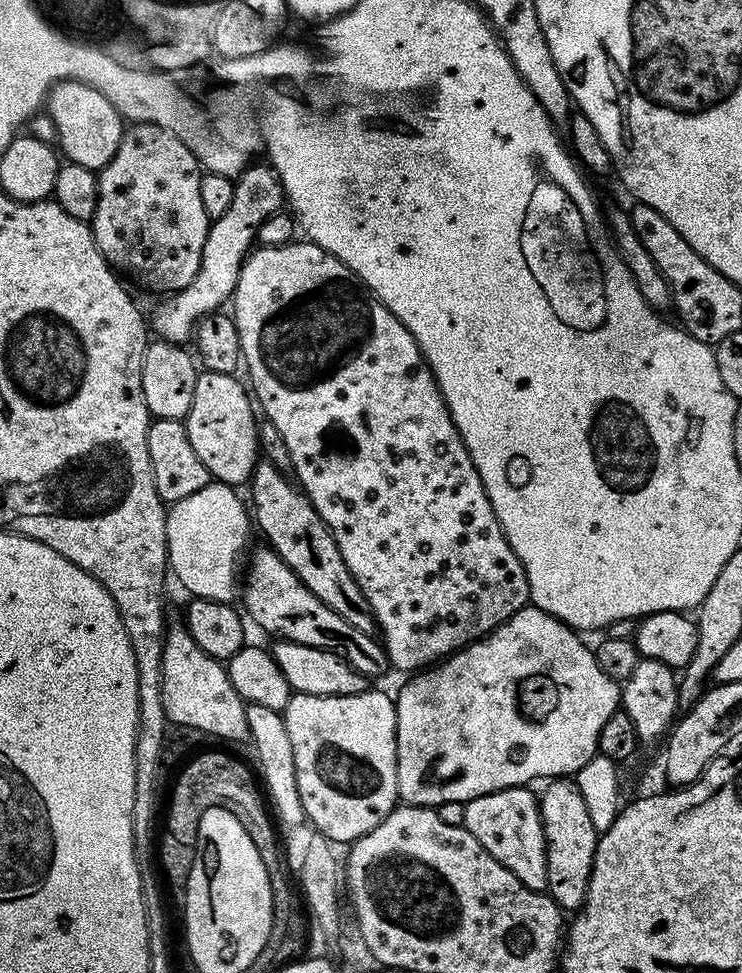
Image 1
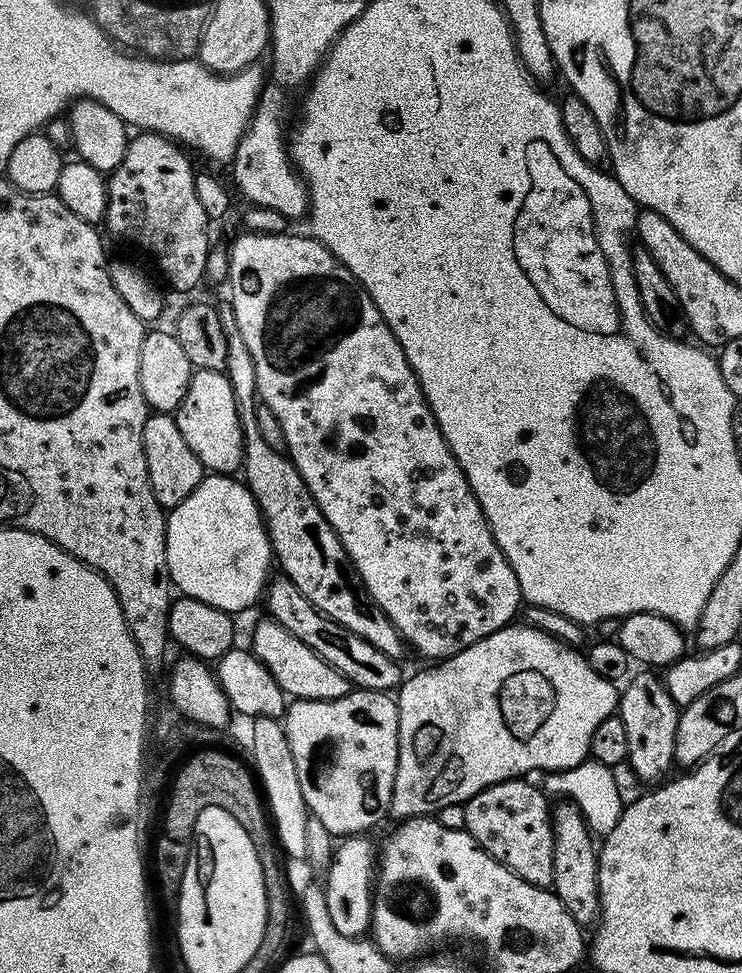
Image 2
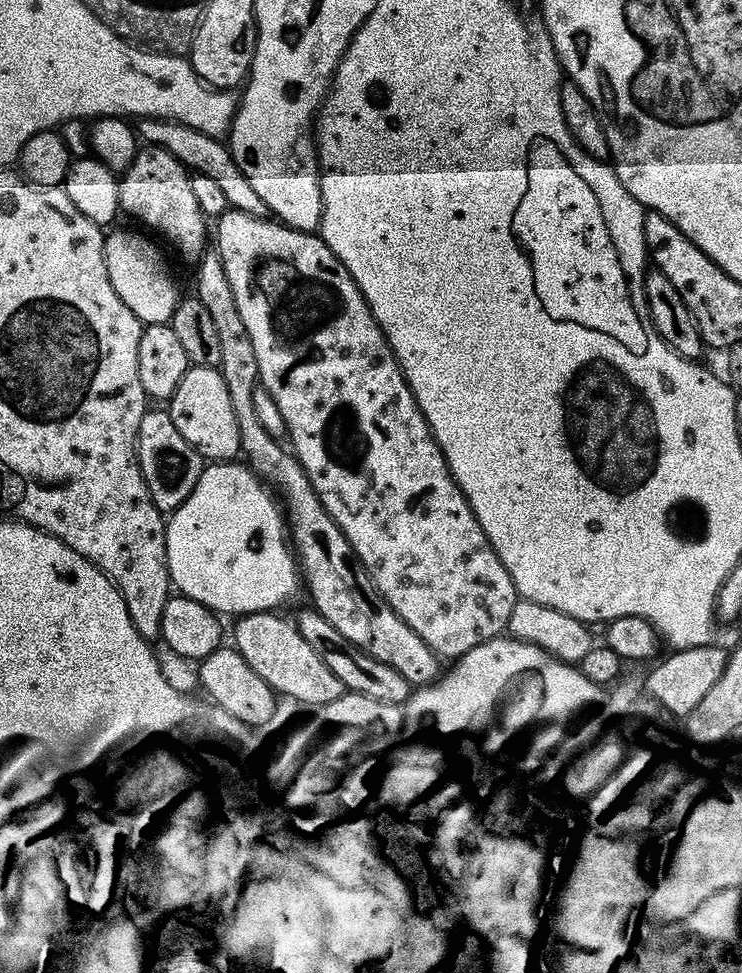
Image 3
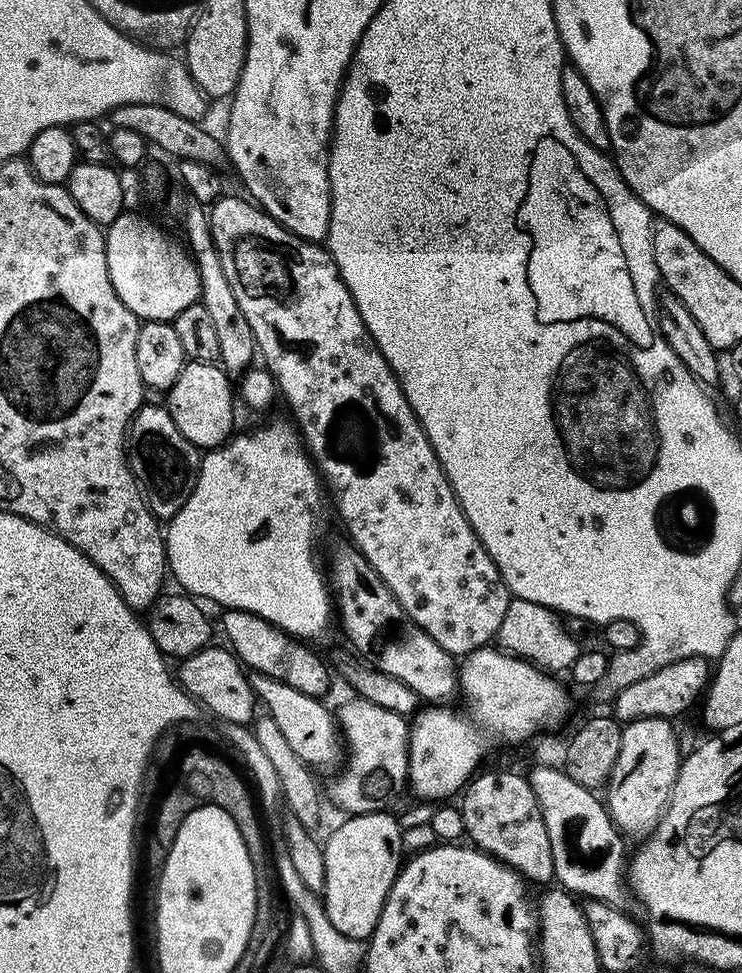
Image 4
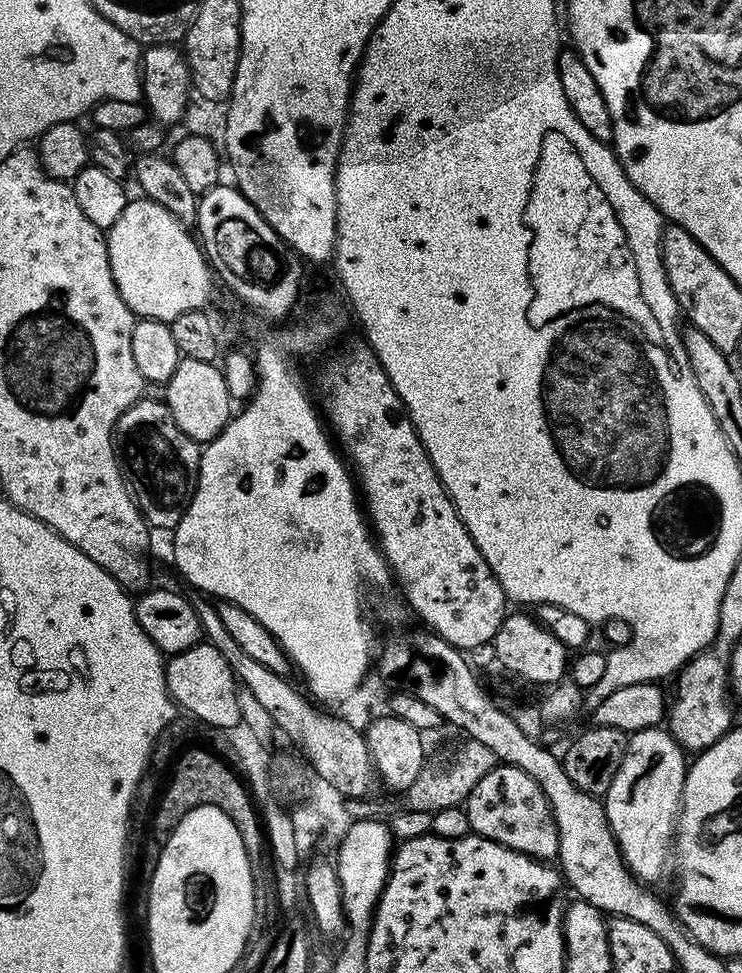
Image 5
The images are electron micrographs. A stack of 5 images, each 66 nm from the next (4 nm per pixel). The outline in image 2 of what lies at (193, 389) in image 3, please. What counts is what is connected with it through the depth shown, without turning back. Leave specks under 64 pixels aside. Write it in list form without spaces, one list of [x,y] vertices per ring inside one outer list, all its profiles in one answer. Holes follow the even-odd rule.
[[[193,371],[186,398],[182,398],[174,415],[186,446],[198,454],[198,462],[202,462],[205,470],[212,474],[236,474],[241,471],[244,462],[244,435],[234,390],[223,371]]]

